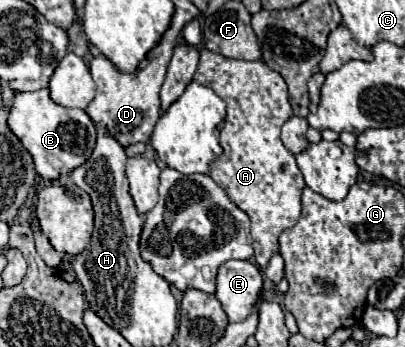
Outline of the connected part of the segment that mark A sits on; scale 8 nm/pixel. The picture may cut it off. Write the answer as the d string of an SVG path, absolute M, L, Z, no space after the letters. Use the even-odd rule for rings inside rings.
M206 47L200 51L200 65L194 81L214 89L226 103L226 119L220 131L222 155L212 161L210 177L250 217L254 261L264 269L272 253L278 251L280 233L298 221L300 195L306 187L294 155L280 139L280 127L292 117L288 87L282 75L272 71L262 59L226 59Z

